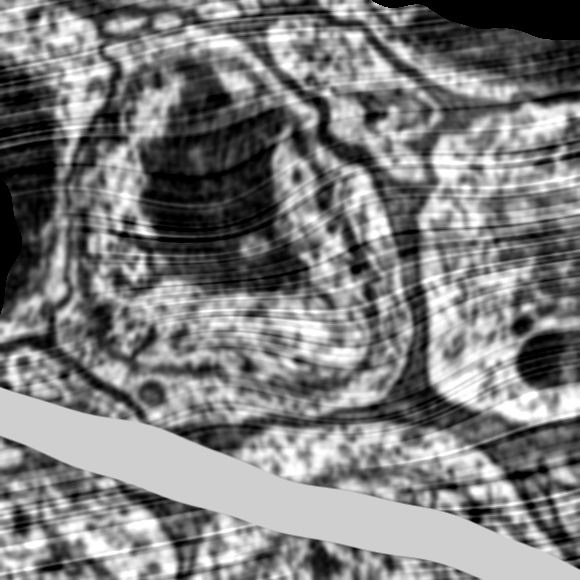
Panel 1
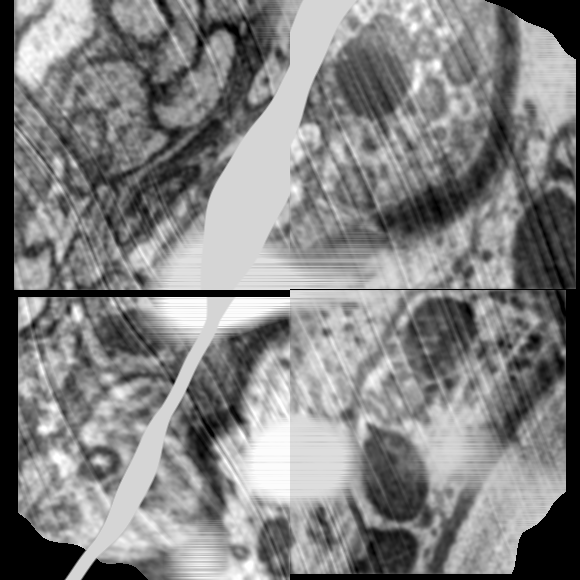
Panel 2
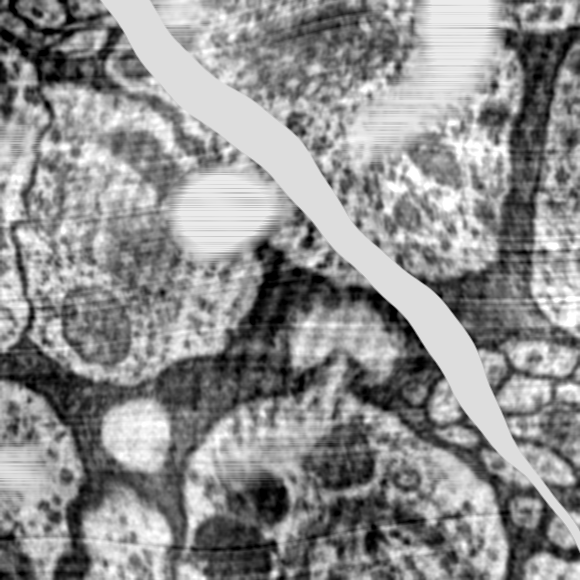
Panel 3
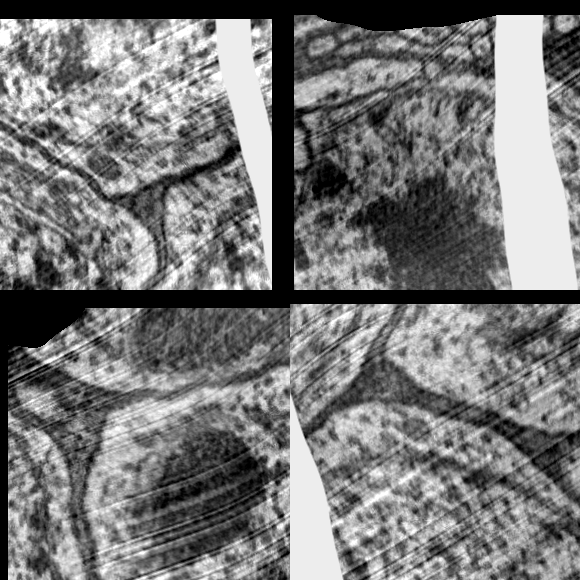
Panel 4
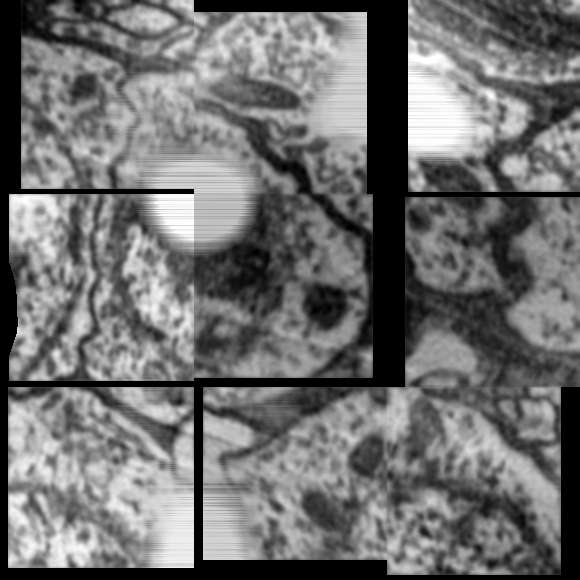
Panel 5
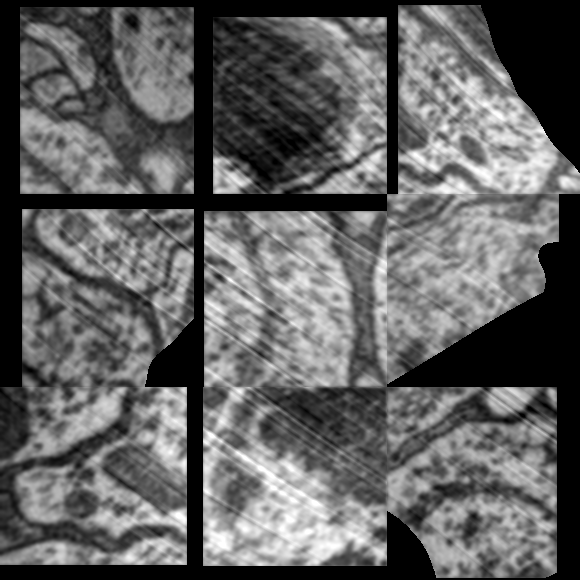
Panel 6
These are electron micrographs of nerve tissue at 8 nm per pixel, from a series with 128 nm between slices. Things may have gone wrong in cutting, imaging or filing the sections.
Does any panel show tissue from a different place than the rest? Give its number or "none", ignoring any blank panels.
2

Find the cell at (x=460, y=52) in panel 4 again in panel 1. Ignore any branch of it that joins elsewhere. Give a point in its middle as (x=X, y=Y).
(x=215, y=11)

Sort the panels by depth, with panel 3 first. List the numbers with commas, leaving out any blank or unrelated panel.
3, 5, 6, 1, 4

